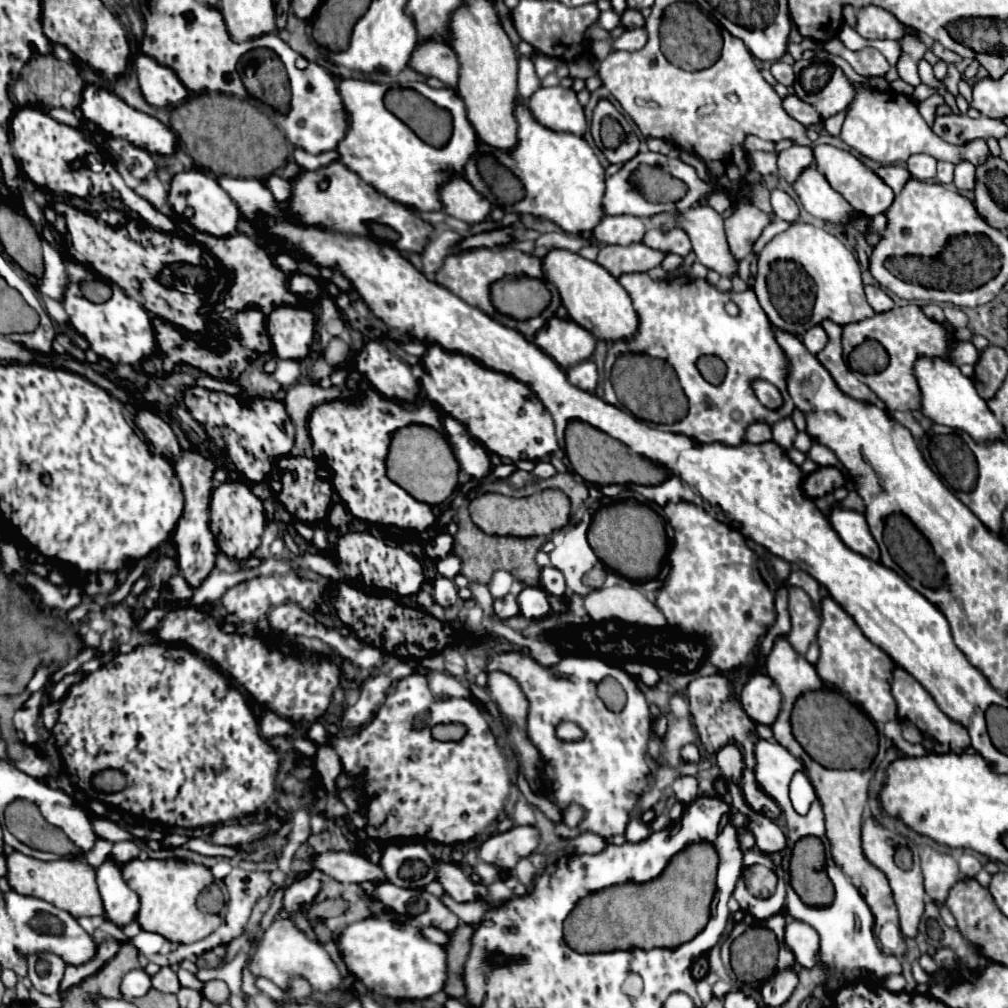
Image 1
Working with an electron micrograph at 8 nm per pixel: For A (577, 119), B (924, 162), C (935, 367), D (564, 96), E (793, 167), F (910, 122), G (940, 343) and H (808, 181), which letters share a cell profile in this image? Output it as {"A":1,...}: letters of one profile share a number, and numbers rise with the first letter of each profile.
{"A":1,"B":2,"C":3,"D":1,"E":4,"F":5,"G":6,"H":7}

